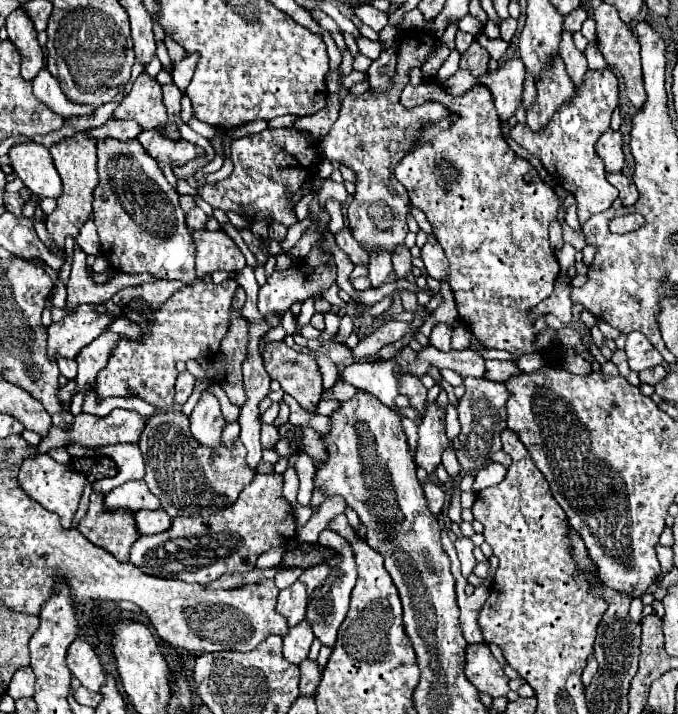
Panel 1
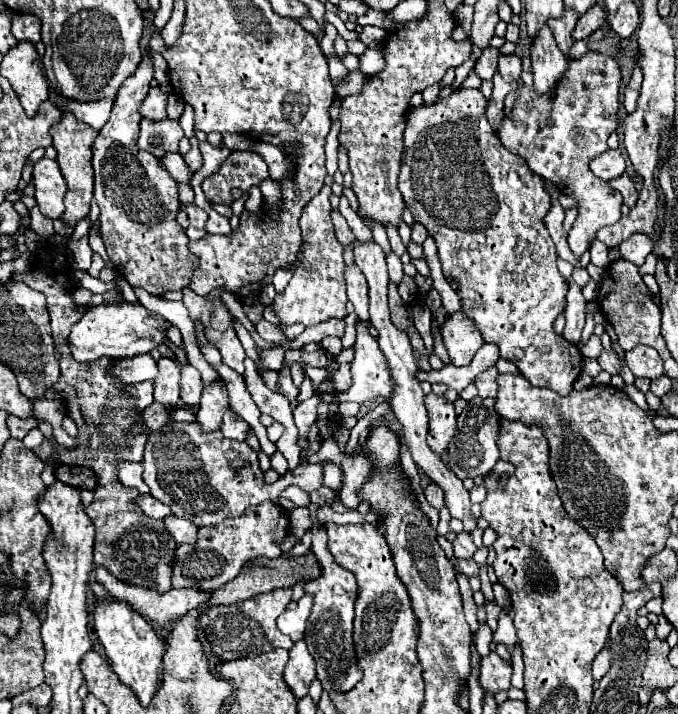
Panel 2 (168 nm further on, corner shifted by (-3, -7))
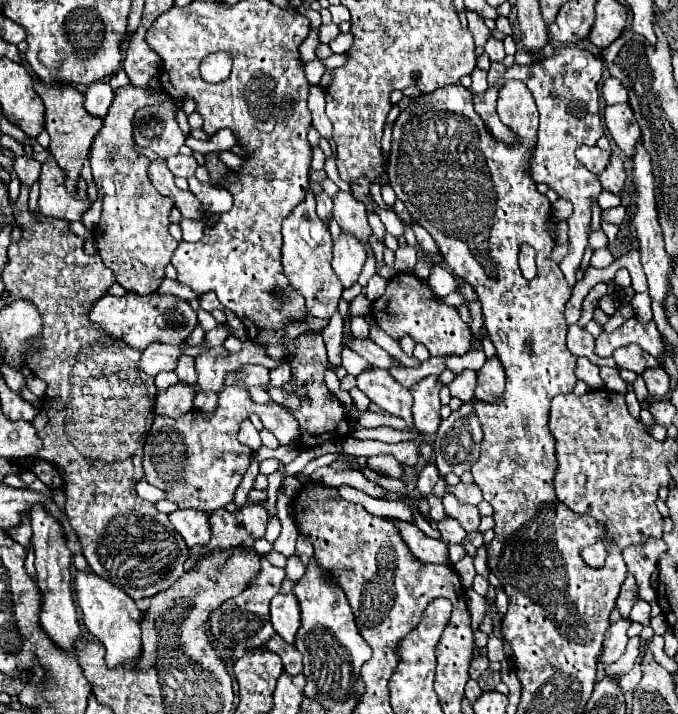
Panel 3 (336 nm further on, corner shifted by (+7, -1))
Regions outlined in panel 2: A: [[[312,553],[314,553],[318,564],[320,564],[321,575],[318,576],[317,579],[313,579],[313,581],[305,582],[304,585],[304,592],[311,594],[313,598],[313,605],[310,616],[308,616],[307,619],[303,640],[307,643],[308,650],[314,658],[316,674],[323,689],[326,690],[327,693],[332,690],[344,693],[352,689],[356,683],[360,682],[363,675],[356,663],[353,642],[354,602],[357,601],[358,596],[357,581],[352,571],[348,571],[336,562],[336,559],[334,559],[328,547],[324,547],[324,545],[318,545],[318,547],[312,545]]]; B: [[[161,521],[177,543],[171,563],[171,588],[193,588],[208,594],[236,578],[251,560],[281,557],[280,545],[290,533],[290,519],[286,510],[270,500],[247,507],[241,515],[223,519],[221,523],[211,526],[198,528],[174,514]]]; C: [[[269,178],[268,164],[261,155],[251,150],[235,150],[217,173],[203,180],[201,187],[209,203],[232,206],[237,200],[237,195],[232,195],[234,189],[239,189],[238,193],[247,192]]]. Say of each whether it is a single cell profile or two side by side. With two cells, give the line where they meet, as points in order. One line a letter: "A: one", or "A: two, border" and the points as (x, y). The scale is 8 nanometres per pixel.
A: one
B: two, border (198, 528), (195, 541), (177, 544)
C: one

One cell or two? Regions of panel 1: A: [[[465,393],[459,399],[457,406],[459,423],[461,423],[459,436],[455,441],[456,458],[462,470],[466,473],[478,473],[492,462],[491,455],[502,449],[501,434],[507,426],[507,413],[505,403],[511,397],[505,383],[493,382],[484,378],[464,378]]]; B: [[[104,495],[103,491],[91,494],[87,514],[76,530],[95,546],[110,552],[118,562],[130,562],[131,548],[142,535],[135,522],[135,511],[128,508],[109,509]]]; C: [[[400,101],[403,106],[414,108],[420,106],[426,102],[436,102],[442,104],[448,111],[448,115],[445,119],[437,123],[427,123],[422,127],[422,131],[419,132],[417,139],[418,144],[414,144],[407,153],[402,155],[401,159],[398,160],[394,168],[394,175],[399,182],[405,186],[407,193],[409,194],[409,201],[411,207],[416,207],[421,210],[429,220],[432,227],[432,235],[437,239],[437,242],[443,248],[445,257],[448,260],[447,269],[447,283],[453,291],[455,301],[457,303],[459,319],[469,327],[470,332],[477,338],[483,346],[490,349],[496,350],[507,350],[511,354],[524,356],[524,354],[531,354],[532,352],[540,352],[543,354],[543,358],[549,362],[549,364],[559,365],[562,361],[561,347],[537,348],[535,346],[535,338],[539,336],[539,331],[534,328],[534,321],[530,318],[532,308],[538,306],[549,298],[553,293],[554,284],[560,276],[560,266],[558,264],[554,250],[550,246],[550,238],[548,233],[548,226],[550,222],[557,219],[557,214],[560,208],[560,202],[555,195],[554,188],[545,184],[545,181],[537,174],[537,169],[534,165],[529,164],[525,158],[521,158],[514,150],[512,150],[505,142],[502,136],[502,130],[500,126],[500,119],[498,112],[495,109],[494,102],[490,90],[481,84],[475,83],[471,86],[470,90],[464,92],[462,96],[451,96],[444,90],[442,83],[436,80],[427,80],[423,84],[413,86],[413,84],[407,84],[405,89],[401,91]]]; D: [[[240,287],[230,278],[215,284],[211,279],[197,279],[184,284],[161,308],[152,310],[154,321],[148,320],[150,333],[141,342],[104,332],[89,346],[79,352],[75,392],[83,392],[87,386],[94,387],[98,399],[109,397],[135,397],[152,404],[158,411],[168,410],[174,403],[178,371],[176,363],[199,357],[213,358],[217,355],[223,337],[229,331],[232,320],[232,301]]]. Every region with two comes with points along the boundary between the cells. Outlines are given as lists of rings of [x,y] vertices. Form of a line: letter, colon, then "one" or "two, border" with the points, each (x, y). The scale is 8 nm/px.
A: one
B: one
C: one
D: two, border (120, 337), (107, 360), (106, 366), (97, 373), (94, 386)

